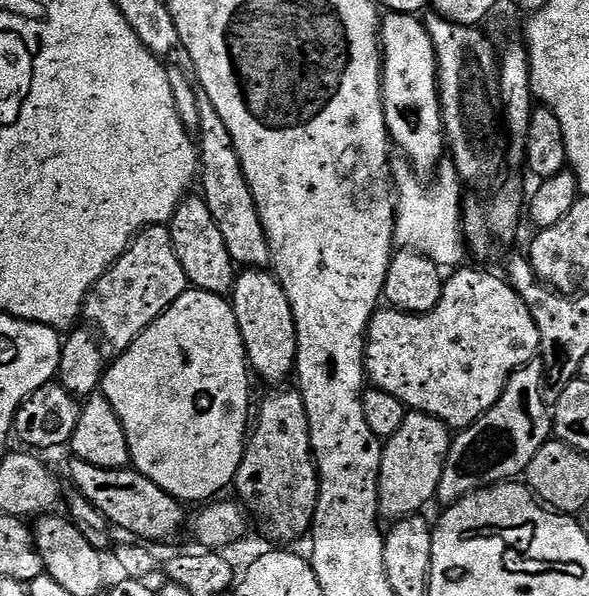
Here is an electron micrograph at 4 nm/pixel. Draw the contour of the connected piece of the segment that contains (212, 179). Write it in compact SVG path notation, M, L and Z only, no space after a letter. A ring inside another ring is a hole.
M202 103L199 107L198 121L202 124L202 134L196 137L196 148L200 154L200 185L202 181L200 193L208 203L208 211L212 211L212 219L216 219L216 227L220 227L220 235L224 235L224 243L228 243L228 255L232 255L234 262L242 267L269 266L270 243L248 187L248 179L244 179L232 135L228 135L224 119L216 115L209 103Z

